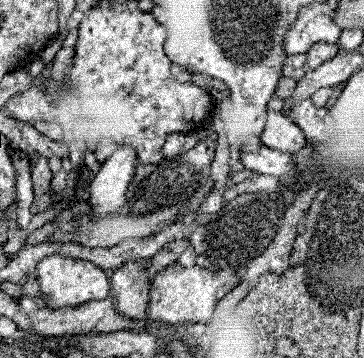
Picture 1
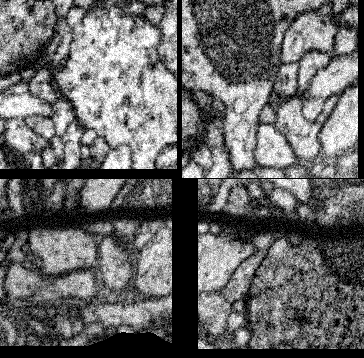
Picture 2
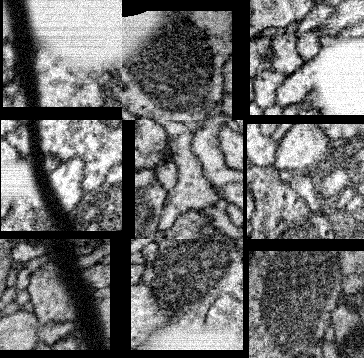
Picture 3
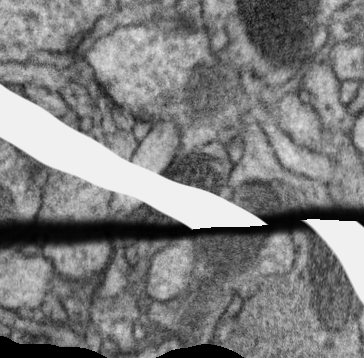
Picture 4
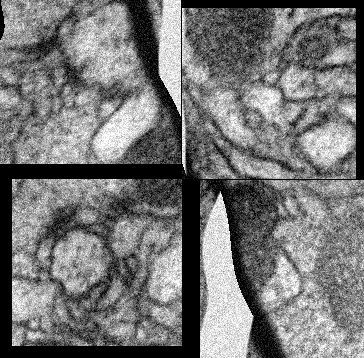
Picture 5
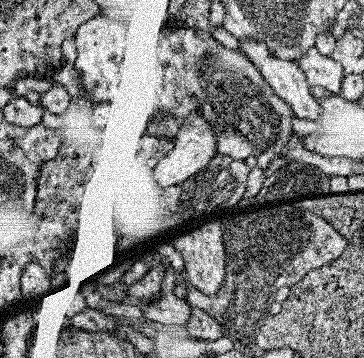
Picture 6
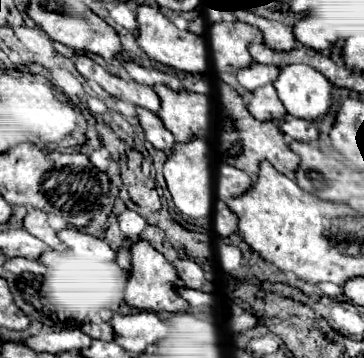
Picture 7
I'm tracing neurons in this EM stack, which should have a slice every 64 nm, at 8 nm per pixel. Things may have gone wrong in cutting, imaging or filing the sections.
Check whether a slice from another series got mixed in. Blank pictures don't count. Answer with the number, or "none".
7

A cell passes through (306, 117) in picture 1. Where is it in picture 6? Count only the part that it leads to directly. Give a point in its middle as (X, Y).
(320, 71)

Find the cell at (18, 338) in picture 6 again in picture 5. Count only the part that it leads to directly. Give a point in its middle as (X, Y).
(16, 340)

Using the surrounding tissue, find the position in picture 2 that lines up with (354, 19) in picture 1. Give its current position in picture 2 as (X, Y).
(347, 24)

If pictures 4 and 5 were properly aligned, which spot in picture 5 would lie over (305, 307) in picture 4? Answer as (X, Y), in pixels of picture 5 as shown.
(317, 315)

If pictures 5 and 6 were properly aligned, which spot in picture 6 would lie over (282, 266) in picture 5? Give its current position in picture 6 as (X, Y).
(321, 229)

